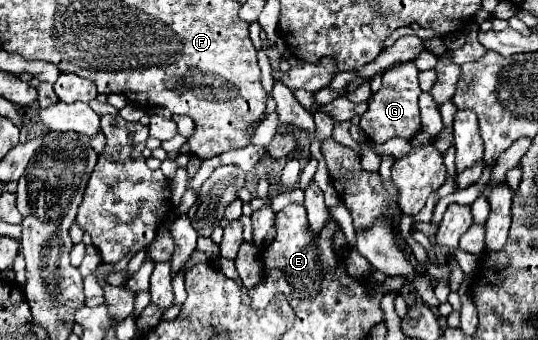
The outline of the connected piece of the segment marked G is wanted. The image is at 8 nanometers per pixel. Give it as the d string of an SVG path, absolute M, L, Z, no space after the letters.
M414 62L402 64L382 74L382 88L370 98L368 110L360 116L360 128L366 132L368 140L374 144L384 144L390 138L402 136L410 140L420 130L420 108L418 108L418 68Z

